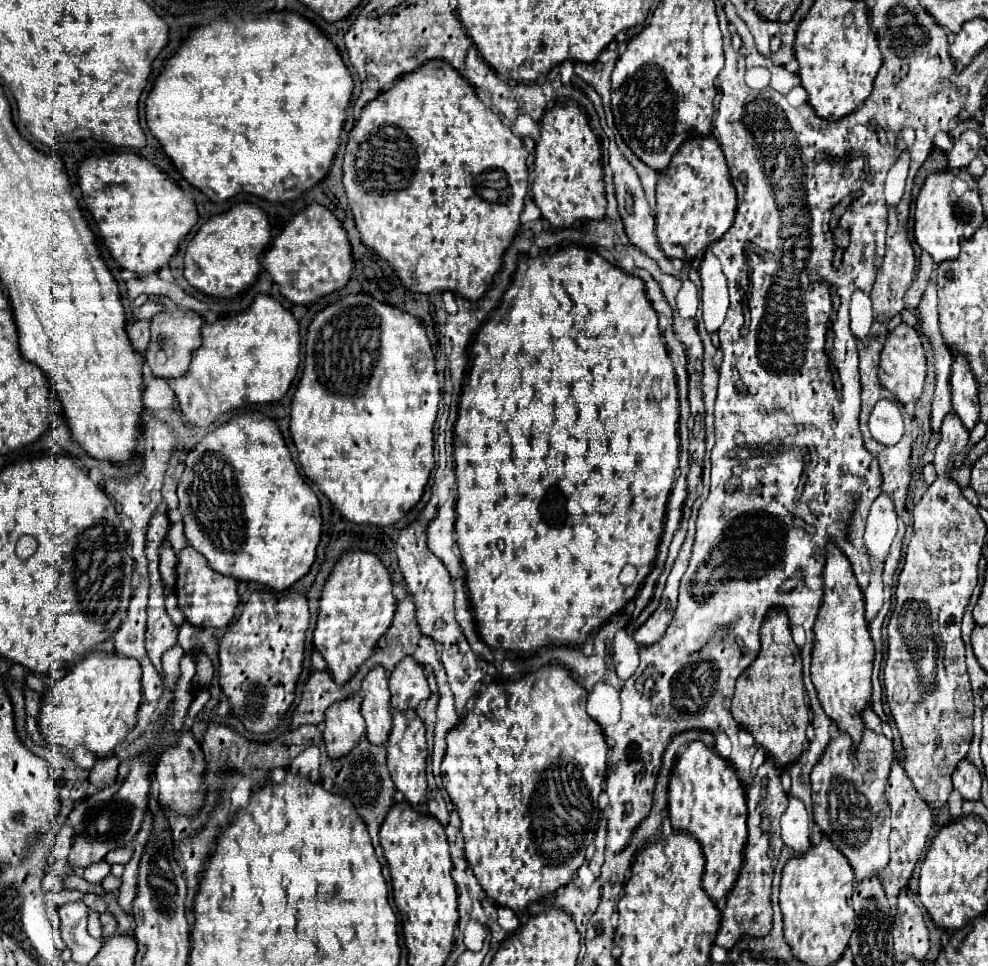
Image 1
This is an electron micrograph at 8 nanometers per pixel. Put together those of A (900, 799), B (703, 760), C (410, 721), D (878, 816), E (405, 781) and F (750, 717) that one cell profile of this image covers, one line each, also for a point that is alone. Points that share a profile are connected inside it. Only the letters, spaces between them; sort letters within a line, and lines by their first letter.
A
B
C E
D
F

